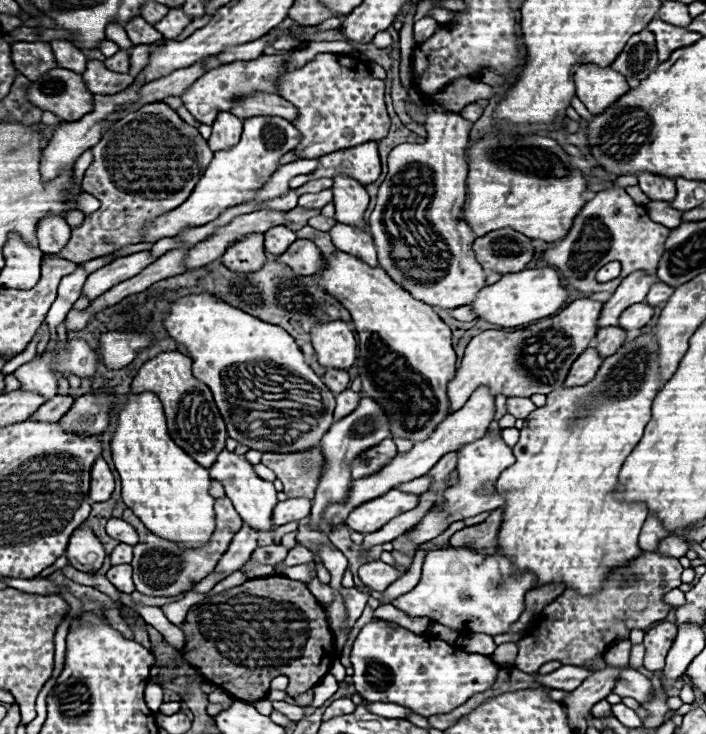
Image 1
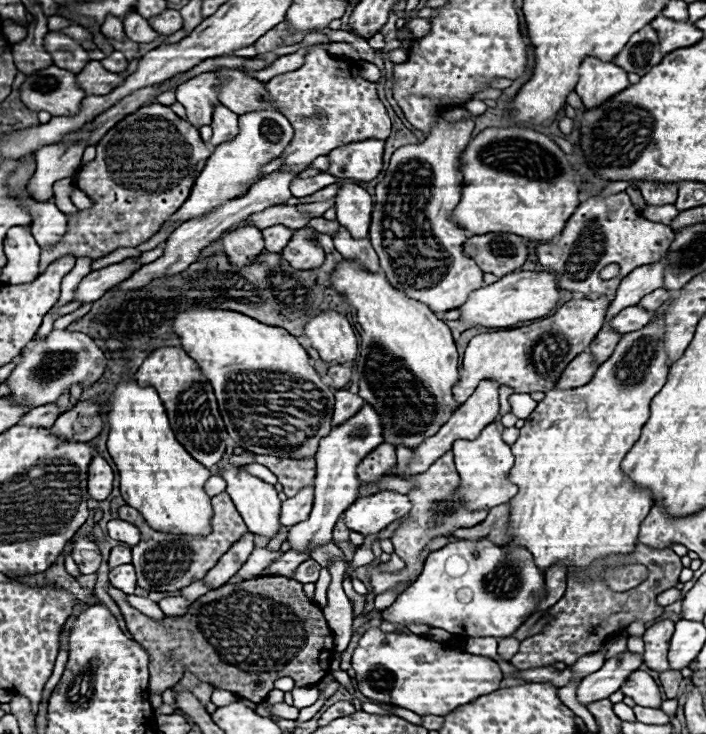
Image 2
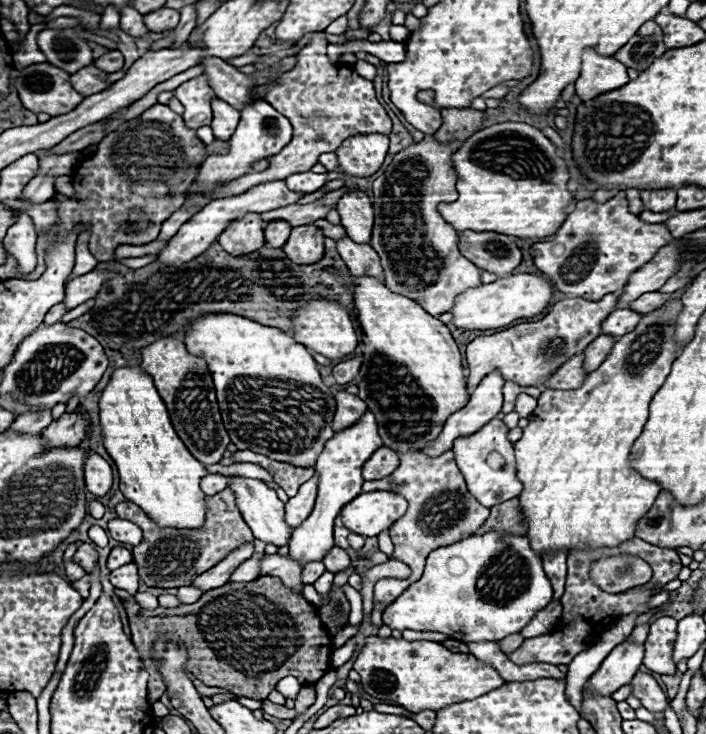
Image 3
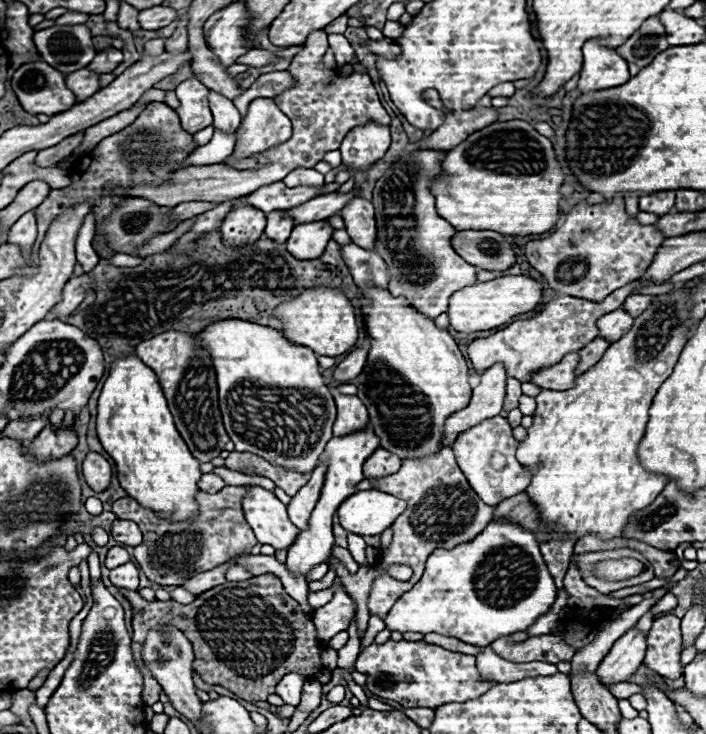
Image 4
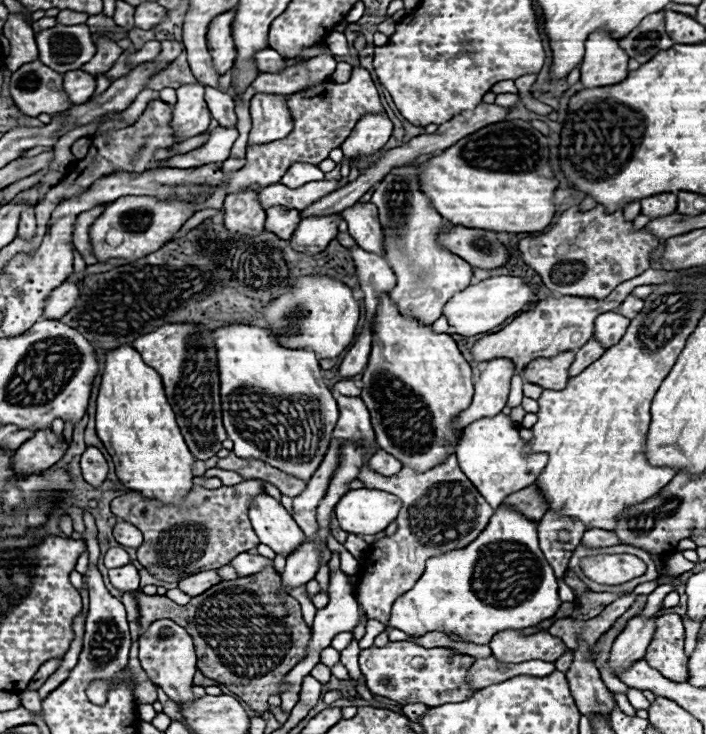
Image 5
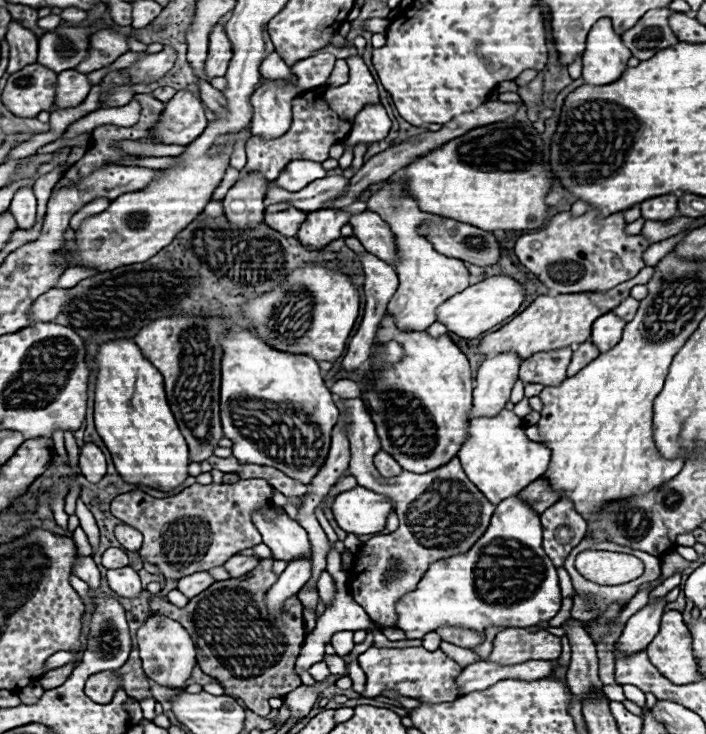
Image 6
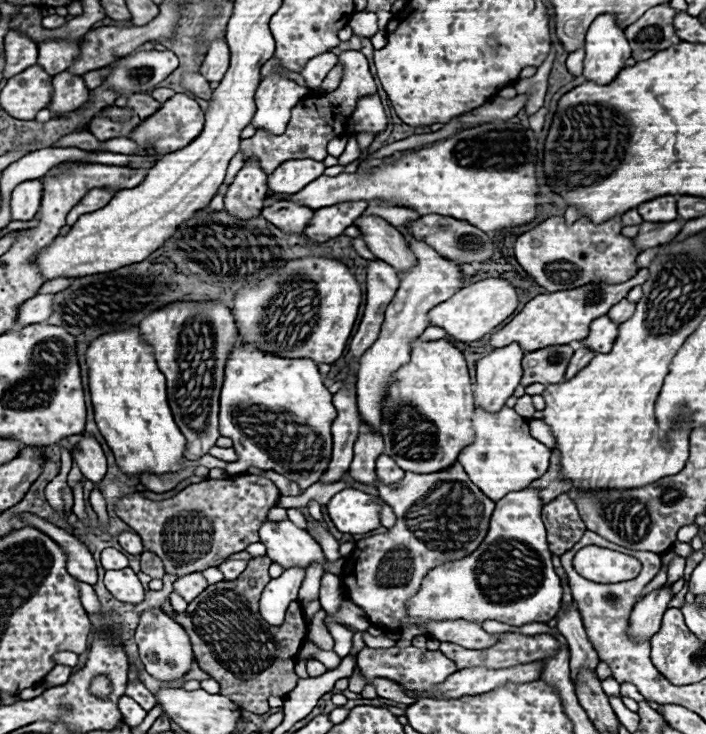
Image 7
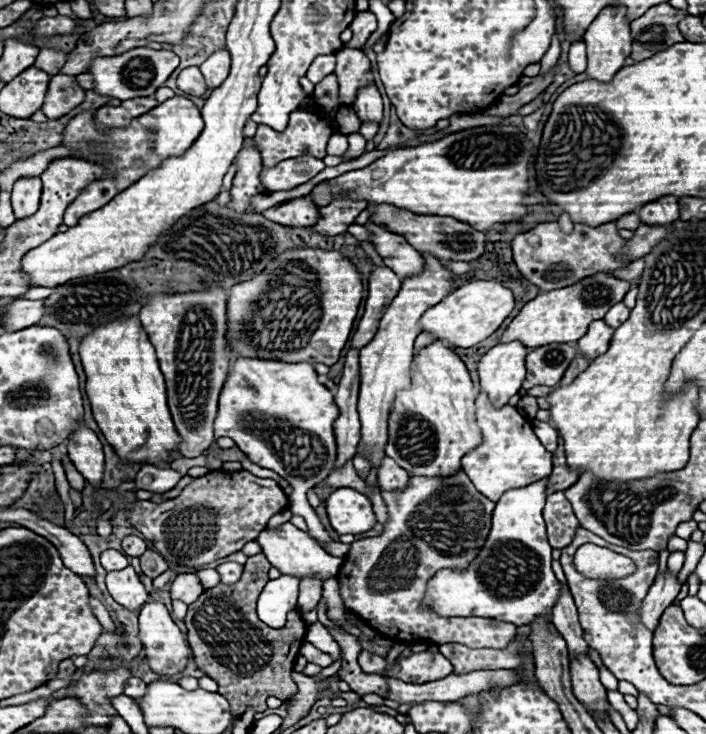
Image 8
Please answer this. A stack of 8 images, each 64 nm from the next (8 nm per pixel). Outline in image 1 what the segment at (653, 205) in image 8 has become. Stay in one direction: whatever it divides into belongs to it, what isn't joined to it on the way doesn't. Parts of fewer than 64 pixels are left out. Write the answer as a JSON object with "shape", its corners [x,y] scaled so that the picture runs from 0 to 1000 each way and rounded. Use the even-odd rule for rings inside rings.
{"shape":[[[918,234],[904,237],[904,253],[909,256],[909,262],[921,272],[938,272],[938,275],[952,272],[955,270],[955,259],[958,259],[952,243],[932,240],[932,237],[918,237]]]}

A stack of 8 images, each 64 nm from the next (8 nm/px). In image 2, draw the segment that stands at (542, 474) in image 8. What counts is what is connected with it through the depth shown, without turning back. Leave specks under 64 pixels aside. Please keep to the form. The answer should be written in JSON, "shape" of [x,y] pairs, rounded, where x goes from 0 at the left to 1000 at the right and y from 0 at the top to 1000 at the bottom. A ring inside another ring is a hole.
{"shape":[[[703,572],[688,580],[674,599],[643,602],[640,616],[652,646],[652,662],[643,668],[643,673],[663,689],[663,695],[694,695],[705,687],[717,687],[734,670],[734,665],[717,654],[717,646],[728,635],[728,621],[722,608],[711,599],[711,586],[714,580]]]}

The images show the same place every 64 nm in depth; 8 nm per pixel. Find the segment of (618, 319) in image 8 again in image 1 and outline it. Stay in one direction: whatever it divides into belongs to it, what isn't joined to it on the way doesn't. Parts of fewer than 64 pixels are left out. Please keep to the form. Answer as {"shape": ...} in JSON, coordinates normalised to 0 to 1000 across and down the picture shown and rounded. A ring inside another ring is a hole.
{"shape":[[[929,384],[929,387],[921,390],[921,398],[915,403],[915,411],[921,411],[921,417],[932,417],[943,406],[949,406],[952,398],[955,398],[955,390],[946,390],[941,384]]]}

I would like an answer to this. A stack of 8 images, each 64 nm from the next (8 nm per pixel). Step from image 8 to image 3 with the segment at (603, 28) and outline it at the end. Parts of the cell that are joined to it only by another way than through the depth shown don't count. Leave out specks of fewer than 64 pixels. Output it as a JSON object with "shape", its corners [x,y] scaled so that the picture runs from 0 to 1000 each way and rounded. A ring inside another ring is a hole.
{"shape":[[[827,68],[824,101],[816,109],[816,128],[822,136],[841,136],[850,128],[875,123],[890,112],[887,90],[873,84],[867,76],[850,76],[841,68]]]}

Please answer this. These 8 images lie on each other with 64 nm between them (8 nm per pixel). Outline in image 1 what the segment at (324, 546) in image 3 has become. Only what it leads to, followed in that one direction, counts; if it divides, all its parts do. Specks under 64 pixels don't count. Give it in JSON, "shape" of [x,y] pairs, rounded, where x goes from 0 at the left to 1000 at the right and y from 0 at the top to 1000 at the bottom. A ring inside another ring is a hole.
{"shape":[[[513,540],[504,559],[496,561],[490,569],[473,575],[473,580],[465,586],[465,591],[456,597],[456,616],[462,624],[462,635],[459,635],[459,646],[453,654],[453,662],[448,668],[448,678],[442,684],[442,719],[453,722],[453,725],[465,725],[467,717],[453,714],[450,700],[456,700],[456,695],[467,687],[467,684],[484,684],[484,678],[490,678],[493,665],[496,665],[496,640],[493,640],[493,629],[496,624],[504,624],[507,616],[518,613],[518,608],[530,608],[535,602],[541,602],[544,597],[552,594],[552,569],[547,564],[547,559],[527,542]]]}

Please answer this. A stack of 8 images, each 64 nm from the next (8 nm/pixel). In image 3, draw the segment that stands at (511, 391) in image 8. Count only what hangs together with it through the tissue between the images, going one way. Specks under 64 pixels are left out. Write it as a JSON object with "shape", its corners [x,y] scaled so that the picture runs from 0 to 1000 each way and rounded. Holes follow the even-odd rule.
{"shape":[[[705,507],[683,515],[680,526],[666,537],[663,550],[632,572],[623,594],[615,602],[609,602],[598,613],[598,619],[618,624],[626,616],[640,613],[640,602],[646,597],[654,597],[663,591],[669,594],[671,586],[680,586],[688,575],[694,575],[694,569],[703,569],[703,564],[711,556],[711,523],[714,518]]]}

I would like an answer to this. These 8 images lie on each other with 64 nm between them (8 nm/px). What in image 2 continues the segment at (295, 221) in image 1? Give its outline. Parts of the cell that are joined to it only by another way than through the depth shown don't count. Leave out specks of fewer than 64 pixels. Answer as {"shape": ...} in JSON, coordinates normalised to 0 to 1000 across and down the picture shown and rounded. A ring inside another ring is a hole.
{"shape":[[[473,270],[456,274],[456,275],[445,275],[442,278],[424,278],[421,283],[424,287],[431,290],[436,290],[438,294],[442,297],[445,296],[455,296],[458,290],[467,282],[473,281],[475,272]]]}

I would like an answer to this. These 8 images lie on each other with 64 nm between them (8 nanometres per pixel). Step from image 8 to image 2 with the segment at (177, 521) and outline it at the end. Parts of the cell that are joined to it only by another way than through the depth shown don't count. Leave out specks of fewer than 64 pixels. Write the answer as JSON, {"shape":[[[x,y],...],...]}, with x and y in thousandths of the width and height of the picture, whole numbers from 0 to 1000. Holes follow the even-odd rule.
{"shape":[[[320,670],[300,678],[300,692],[303,692],[300,725],[295,730],[286,730],[286,733],[246,730],[246,728],[229,728],[229,725],[212,722],[212,717],[207,717],[204,706],[195,700],[195,695],[190,695],[187,689],[173,689],[167,695],[170,706],[190,714],[201,728],[201,736],[193,744],[187,744],[187,768],[193,774],[193,798],[198,798],[207,807],[258,804],[258,801],[269,798],[272,793],[289,787],[295,782],[295,777],[309,766],[309,760],[320,749],[326,749],[326,744],[343,728],[351,725],[348,714],[343,711],[340,700],[331,695],[331,687],[326,684],[326,676]]]}

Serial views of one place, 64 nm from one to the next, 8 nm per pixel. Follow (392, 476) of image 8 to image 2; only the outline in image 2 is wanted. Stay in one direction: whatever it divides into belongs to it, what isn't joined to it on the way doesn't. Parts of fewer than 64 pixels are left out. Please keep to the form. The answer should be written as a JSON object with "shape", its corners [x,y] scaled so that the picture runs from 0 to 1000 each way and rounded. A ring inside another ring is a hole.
{"shape":[[[541,602],[533,613],[527,613],[504,638],[504,646],[513,657],[541,651],[561,632],[561,610],[552,602]]]}

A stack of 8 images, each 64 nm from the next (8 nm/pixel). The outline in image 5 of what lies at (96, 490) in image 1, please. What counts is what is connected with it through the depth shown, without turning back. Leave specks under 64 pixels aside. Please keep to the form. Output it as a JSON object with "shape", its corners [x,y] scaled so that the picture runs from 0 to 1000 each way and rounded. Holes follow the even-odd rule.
{"shape":[[[125,610],[116,619],[113,635],[116,635],[116,649],[125,659],[130,659],[133,665],[142,665],[147,659],[147,654],[153,649],[153,632],[139,610]]]}

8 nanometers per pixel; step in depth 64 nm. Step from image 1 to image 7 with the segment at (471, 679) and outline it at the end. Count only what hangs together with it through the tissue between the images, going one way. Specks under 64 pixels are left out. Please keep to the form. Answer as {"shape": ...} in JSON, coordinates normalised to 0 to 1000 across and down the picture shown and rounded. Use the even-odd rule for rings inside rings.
{"shape":[[[578,880],[578,883],[516,883],[507,891],[507,907],[521,926],[518,937],[513,940],[513,951],[533,951],[533,937],[527,932],[533,924],[547,924],[547,926],[569,932],[569,937],[575,937],[581,943],[603,946],[603,943],[612,943],[620,932],[626,932],[637,918],[643,918],[649,913],[646,905],[640,899],[635,899],[623,886],[609,888],[603,883],[586,883],[586,880]]]}

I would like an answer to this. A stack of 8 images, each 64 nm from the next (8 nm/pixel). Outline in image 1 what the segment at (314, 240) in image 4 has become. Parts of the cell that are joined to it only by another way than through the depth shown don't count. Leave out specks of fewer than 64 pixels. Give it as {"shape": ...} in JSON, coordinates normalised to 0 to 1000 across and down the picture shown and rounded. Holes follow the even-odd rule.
{"shape":[[[425,324],[411,332],[405,346],[394,349],[394,357],[411,362],[419,376],[442,376],[453,365],[456,349],[453,349],[453,341],[448,332]]]}

